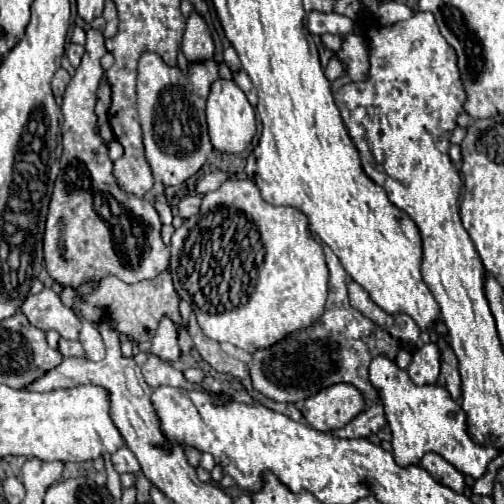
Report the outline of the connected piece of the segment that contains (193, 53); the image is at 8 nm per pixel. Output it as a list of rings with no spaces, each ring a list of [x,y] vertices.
[[[192,11],[190,17],[186,19],[182,51],[190,63],[210,59],[214,53],[214,43],[212,43],[210,31],[208,31],[208,25],[206,25],[204,17],[198,15],[198,11]]]

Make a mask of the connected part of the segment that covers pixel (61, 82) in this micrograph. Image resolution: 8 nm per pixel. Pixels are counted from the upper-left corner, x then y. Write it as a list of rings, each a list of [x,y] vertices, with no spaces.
[[[60,67],[60,69],[56,71],[54,79],[52,79],[52,91],[54,91],[54,97],[56,97],[56,101],[58,101],[58,103],[60,103],[62,95],[64,95],[64,89],[66,89],[68,81],[70,81],[70,75],[68,75],[68,71]]]

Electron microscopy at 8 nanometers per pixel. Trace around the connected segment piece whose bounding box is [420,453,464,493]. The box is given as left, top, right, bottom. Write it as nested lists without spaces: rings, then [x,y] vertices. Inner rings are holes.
[[[426,453],[422,457],[420,465],[424,469],[428,469],[428,473],[432,473],[432,477],[436,477],[436,481],[440,481],[442,485],[448,485],[452,491],[456,491],[456,493],[464,491],[464,475],[438,453]]]

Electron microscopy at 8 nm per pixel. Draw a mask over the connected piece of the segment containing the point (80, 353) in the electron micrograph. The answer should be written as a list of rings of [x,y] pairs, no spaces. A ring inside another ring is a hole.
[[[60,339],[60,343],[58,343],[58,351],[60,351],[64,357],[84,357],[84,349],[82,349],[80,341]]]

